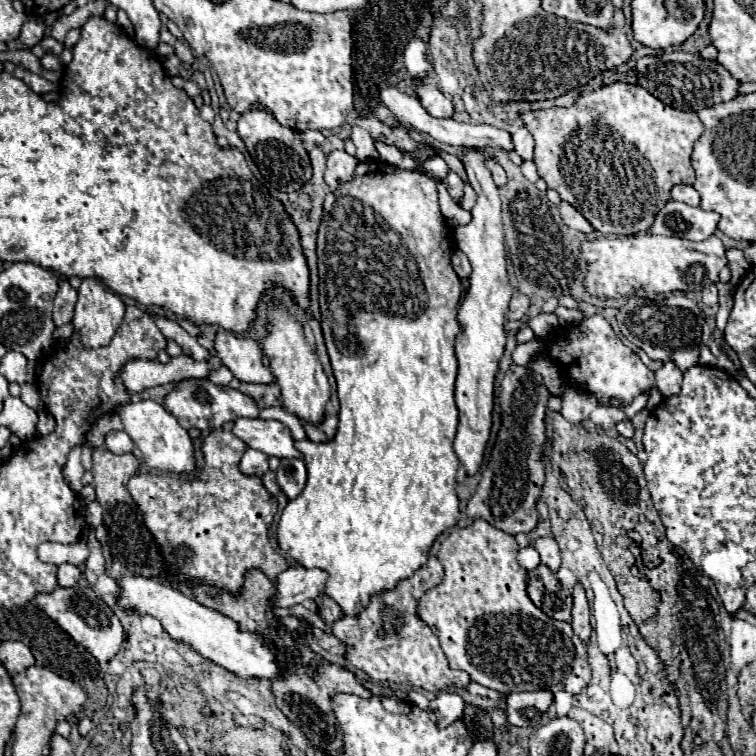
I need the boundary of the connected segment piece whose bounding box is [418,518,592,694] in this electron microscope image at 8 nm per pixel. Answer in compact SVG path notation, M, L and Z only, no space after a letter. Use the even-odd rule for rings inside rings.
M476 518L470 526L452 530L442 542L438 556L446 556L446 564L442 564L444 580L418 600L418 616L438 636L450 668L468 672L474 682L500 694L540 688L580 694L582 688L588 686L592 670L588 664L586 644L576 636L568 622L552 620L532 604L526 594L528 572L518 564L518 544L514 536L494 528L482 518Z

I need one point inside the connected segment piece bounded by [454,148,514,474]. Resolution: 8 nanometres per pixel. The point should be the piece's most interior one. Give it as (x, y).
(479, 346)

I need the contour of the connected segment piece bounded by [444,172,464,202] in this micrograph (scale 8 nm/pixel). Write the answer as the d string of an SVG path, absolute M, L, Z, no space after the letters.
M450 172L448 176L446 176L446 180L444 180L444 184L446 184L446 188L448 188L448 192L450 192L450 196L454 198L454 202L458 202L460 200L460 196L462 196L462 180L454 174L454 172Z

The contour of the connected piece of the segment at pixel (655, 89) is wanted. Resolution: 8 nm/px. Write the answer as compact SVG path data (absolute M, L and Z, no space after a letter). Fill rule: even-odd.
M664 52L660 56L644 56L636 62L638 84L648 88L656 98L664 104L680 108L680 110L694 110L714 106L720 102L728 102L738 96L738 82L732 80L726 68L720 68L716 60L702 60L700 56L692 56L688 52Z

